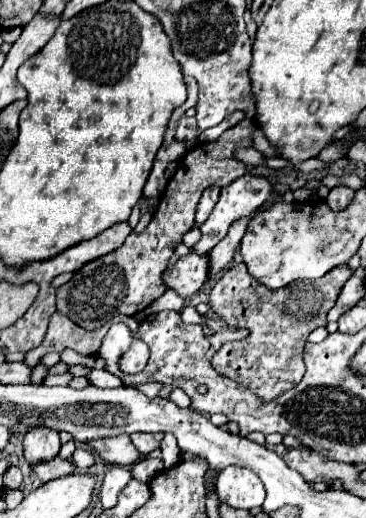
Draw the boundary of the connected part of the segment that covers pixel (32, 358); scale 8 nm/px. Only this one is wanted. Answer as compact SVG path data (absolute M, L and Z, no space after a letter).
M55 312L51 316L51 322L49 322L49 330L43 338L43 342L25 354L25 362L29 366L37 366L39 364L39 358L47 352L61 352L63 348L73 348L81 354L95 354L97 348L101 346L101 340L103 336L107 334L109 326L113 322L105 322L101 328L97 330L83 330L79 326L75 326L67 316Z

